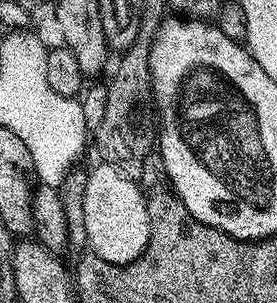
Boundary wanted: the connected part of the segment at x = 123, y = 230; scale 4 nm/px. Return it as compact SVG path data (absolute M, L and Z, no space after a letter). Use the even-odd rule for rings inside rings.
M98 163L84 177L82 186L82 210L86 245L93 256L113 265L132 263L148 247L150 220L146 206L146 194L141 184L114 165Z

